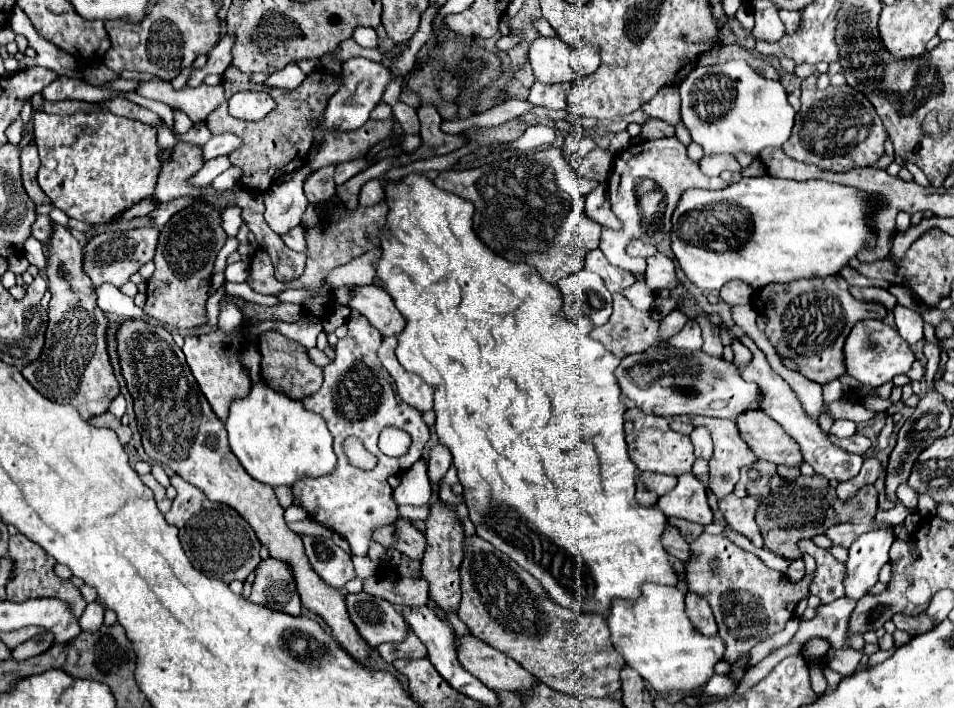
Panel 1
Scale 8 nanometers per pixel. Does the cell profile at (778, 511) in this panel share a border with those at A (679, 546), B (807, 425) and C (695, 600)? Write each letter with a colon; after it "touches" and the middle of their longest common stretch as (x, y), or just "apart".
A: apart
B: touches (823, 476)
C: apart

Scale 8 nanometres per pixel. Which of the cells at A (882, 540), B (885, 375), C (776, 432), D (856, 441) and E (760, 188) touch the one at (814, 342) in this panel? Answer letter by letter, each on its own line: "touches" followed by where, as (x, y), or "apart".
A: apart
B: touches (847, 338)
C: apart
D: apart
E: touches (798, 279)

